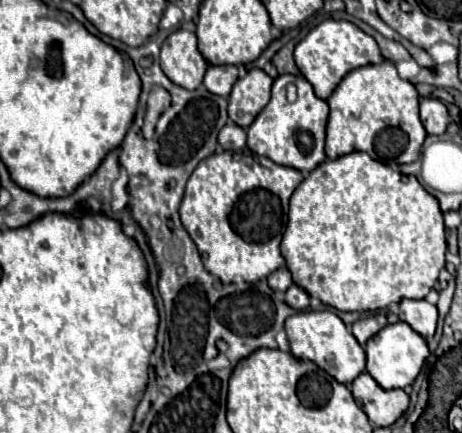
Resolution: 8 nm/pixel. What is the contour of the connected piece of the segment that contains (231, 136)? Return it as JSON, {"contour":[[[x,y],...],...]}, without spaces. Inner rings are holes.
{"contour":[[[227,123],[221,131],[219,131],[219,137],[217,137],[219,145],[227,151],[237,151],[237,149],[243,149],[245,143],[247,143],[247,133],[245,129],[241,129],[239,125],[235,123]]]}

